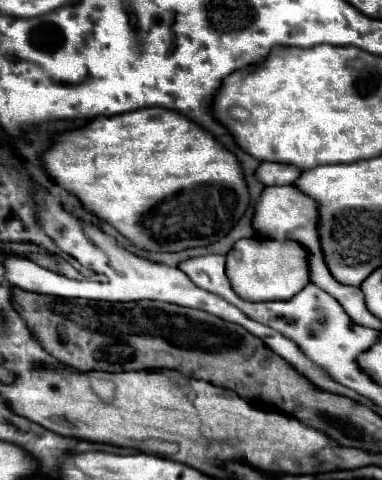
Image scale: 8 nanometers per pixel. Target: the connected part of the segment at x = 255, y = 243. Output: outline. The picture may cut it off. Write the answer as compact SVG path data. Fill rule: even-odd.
M240 239L226 255L226 275L234 293L244 301L284 301L308 285L302 247L296 243L272 243L268 239Z

